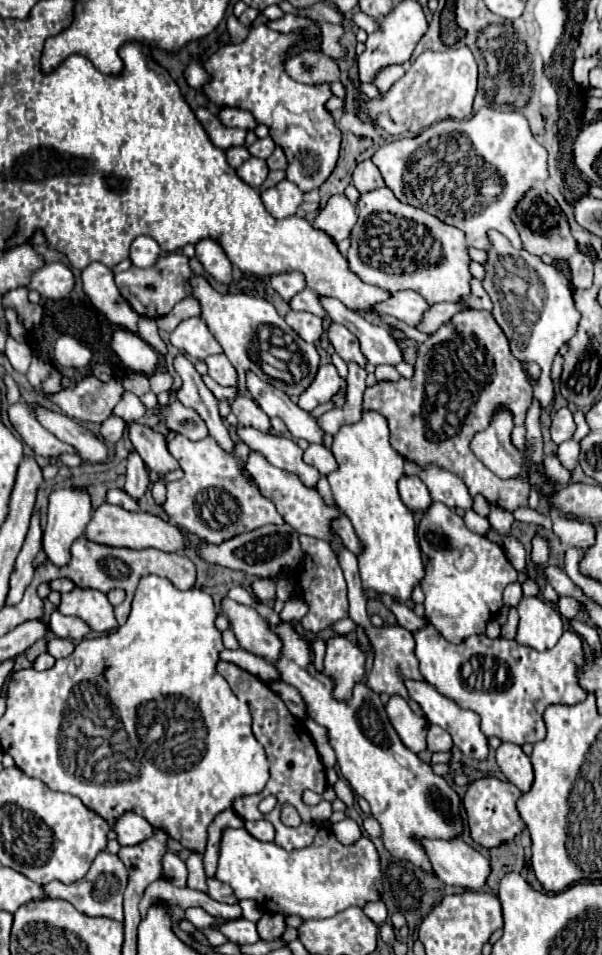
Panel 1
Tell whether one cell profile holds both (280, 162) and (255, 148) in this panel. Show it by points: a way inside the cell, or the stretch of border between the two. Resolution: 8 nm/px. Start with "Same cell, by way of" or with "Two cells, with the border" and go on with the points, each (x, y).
Two cells, with the border (266, 160), (274, 152), (275, 146)

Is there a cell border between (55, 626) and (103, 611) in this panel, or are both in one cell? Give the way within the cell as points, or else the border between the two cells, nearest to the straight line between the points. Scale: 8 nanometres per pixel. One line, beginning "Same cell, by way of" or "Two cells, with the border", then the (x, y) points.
Two cells, with the border (57, 610), (64, 615), (79, 617), (93, 631)

